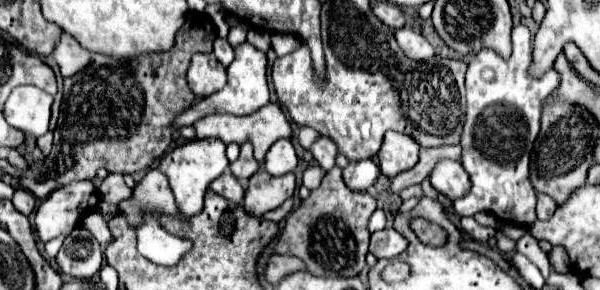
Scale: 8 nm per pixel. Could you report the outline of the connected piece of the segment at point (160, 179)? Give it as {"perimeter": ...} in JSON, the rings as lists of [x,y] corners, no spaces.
{"perimeter":[[[158,168],[148,170],[148,174],[134,188],[132,196],[128,200],[122,200],[120,204],[116,204],[116,216],[124,216],[128,220],[128,224],[132,224],[134,232],[136,232],[138,252],[144,258],[148,258],[150,262],[162,264],[162,266],[176,266],[176,262],[192,248],[190,240],[168,234],[164,230],[164,226],[160,224],[162,216],[176,216],[176,214],[178,214],[178,208],[176,208],[172,190],[168,186],[168,178]]]}

